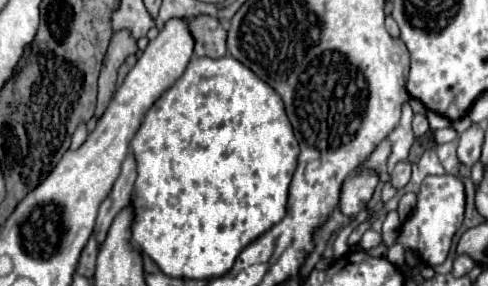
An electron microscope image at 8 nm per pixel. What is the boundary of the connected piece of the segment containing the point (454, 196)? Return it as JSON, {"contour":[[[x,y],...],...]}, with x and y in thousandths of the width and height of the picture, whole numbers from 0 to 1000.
{"contour":[[[932,612],[871,619],[863,640],[863,661],[855,675],[855,717],[850,717],[842,759],[822,794],[809,850],[801,864],[793,864],[793,906],[805,927],[822,934],[822,920],[830,913],[830,885],[855,878],[875,927],[883,927],[883,934],[904,927],[916,906],[932,808],[949,780],[949,738],[953,738],[953,654],[941,619],[932,619]]]}

